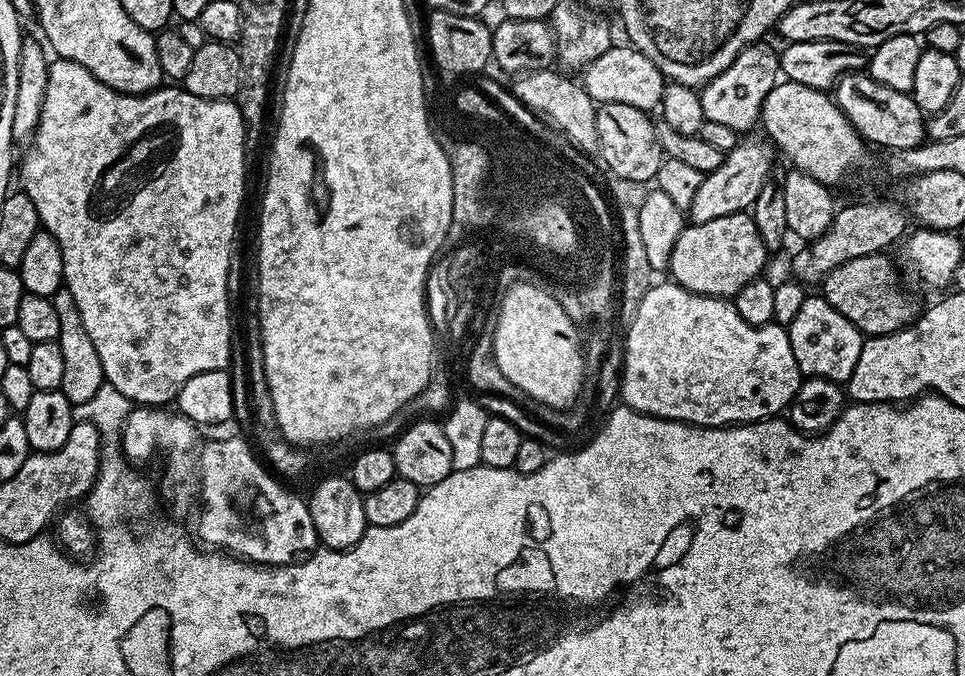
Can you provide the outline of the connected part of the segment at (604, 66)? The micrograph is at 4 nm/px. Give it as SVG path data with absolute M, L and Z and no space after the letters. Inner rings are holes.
M613 46L606 50L601 57L590 61L588 66L583 69L582 85L590 99L597 105L602 104L625 104L641 108L644 112L651 113L659 109L664 90L666 87L666 78L646 54L642 54L634 47Z

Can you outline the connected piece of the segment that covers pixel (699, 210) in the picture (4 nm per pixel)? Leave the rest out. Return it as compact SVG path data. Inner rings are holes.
M752 138L741 139L724 157L718 170L707 173L698 186L698 194L694 194L694 202L686 209L686 216L691 223L714 222L714 218L726 218L730 214L748 212L760 197L761 190L769 183L768 171L772 168L772 160L768 157L767 143L759 144Z

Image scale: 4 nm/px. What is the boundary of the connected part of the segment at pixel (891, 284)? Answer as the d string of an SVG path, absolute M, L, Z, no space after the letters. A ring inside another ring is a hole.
M877 254L866 258L854 258L826 274L822 282L822 295L842 318L850 318L859 332L865 337L885 336L907 328L915 321L918 307L912 300L907 300L896 285L896 272L887 260L887 255Z

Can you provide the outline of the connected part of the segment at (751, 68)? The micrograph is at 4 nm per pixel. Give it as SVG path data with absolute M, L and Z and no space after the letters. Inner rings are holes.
M757 42L746 46L738 54L738 58L734 58L734 62L730 62L730 66L726 66L726 70L722 70L722 74L718 74L699 89L704 119L710 122L719 122L721 126L730 126L730 130L734 130L738 134L751 133L748 131L755 124L757 127L761 123L760 111L764 108L766 94L770 94L770 90L777 84L780 75L780 58L777 49L772 49L768 42Z

